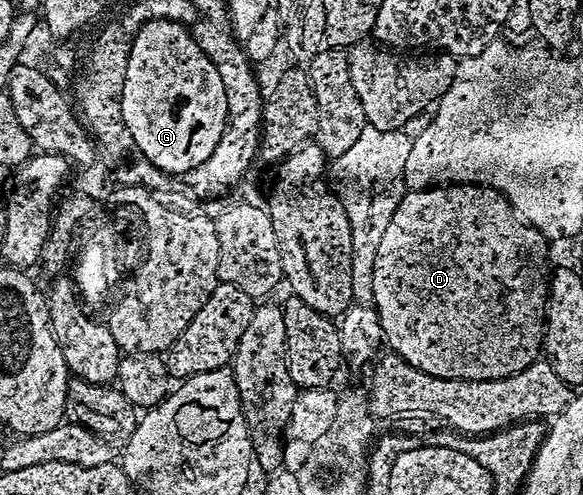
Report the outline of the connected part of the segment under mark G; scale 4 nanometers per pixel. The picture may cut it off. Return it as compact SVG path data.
M167 19L148 21L134 35L124 73L121 105L122 123L133 146L138 146L137 154L152 166L177 177L185 176L185 171L186 174L193 172L200 161L205 161L212 149L216 149L216 141L220 141L220 133L226 128L228 97L224 97L224 85L220 82L220 73L216 73L216 65L212 65L183 24Z

